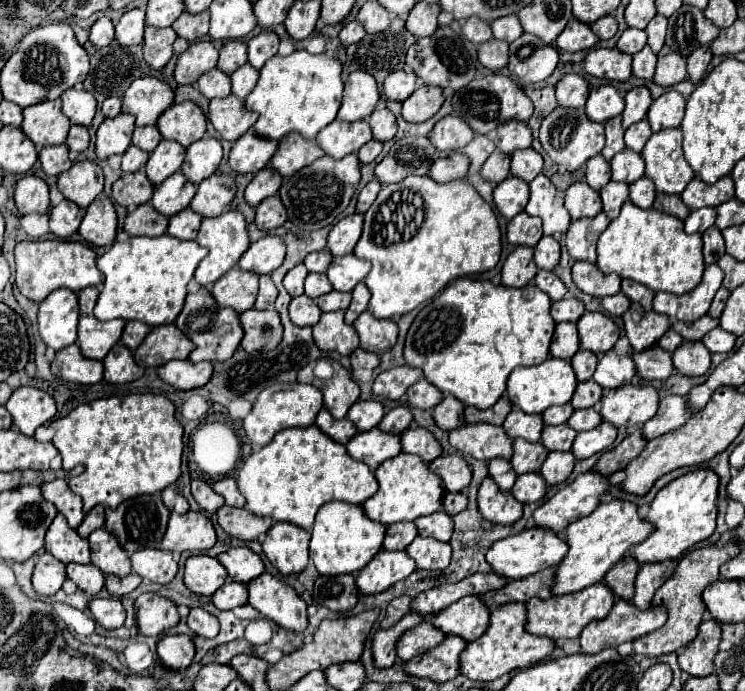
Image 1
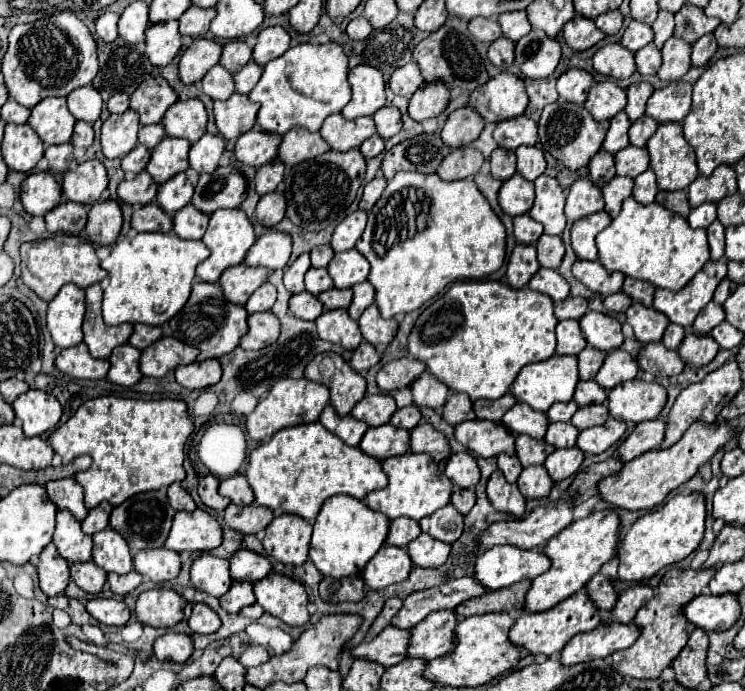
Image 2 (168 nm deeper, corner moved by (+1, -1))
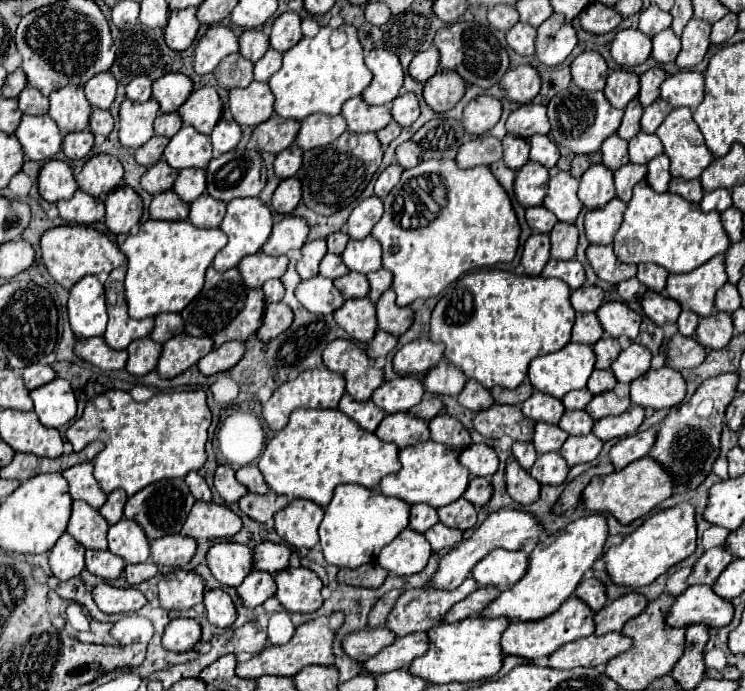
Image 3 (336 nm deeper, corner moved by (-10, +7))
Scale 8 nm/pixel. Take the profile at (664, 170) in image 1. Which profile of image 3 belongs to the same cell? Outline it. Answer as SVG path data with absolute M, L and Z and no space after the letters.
M674 108L656 130L656 136L664 144L664 154L672 162L670 174L676 178L700 178L702 170L712 162L690 108Z

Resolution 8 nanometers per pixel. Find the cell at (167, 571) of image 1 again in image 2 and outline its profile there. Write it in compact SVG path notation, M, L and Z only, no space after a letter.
M167 548L141 550L133 556L133 568L151 582L167 582L179 574L181 558L177 552Z

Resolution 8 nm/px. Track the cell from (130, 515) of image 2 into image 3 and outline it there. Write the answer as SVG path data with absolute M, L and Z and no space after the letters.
M182 478L160 480L152 486L146 486L138 494L130 496L126 502L126 508L124 508L124 516L128 520L136 520L136 524L140 524L144 528L146 536L150 540L156 540L166 534L178 534L190 514L190 508L194 506L194 502L196 502L196 498L192 496L192 492L188 490L188 486Z

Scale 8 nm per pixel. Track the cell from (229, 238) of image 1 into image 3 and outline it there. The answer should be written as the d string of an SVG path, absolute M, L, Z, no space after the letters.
M234 198L232 202L228 202L228 212L226 212L220 228L228 236L228 244L216 254L212 266L218 272L226 272L228 268L236 266L244 256L254 254L262 248L262 244L268 240L270 230L272 230L272 212L266 204L260 202L260 198Z

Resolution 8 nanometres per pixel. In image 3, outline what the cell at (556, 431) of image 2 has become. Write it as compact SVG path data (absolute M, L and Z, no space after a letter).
M566 410L560 424L560 428L564 428L564 432L568 434L576 434L576 436L586 436L592 432L592 426L594 426L594 420L592 416L586 412L586 410Z

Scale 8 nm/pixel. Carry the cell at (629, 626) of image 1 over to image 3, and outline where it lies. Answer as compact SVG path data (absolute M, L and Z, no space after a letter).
M610 632L604 636L588 636L584 640L576 640L572 644L566 644L564 648L558 648L548 658L548 668L568 670L576 666L584 668L596 668L606 664L610 658L618 656L620 652L628 650L632 646L632 640L622 636L620 632Z

